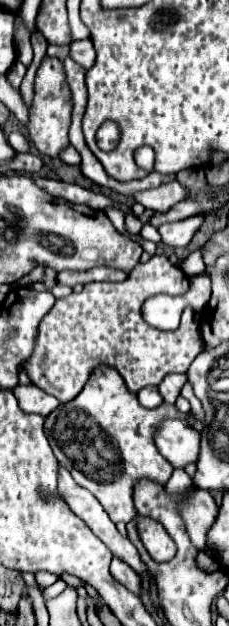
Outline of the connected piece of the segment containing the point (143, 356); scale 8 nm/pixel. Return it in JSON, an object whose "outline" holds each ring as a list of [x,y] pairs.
{"outline":[[[153,256],[149,262],[137,264],[125,282],[85,284],[79,294],[59,298],[43,318],[35,352],[23,368],[35,386],[57,396],[61,402],[73,400],[83,390],[91,370],[99,364],[117,368],[131,392],[157,386],[167,374],[185,372],[203,350],[203,340],[191,308],[181,316],[181,324],[175,332],[149,326],[141,316],[141,308],[151,296],[181,296],[187,290],[189,278],[179,266],[173,266],[167,256]]]}

